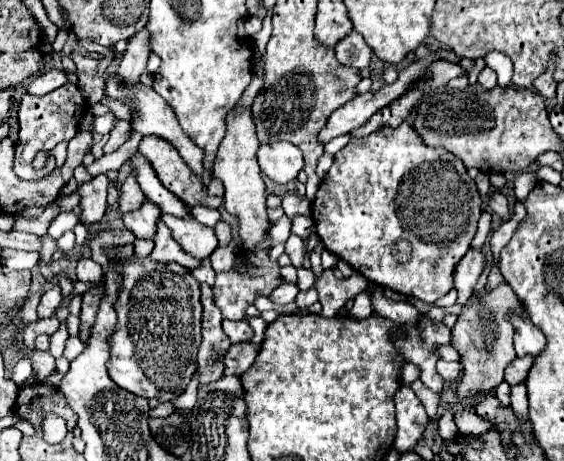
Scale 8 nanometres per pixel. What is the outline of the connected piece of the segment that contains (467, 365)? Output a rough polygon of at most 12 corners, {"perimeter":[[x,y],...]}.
{"perimeter":[[506,281],[470,295],[452,329],[460,403],[496,389],[516,357]]}

